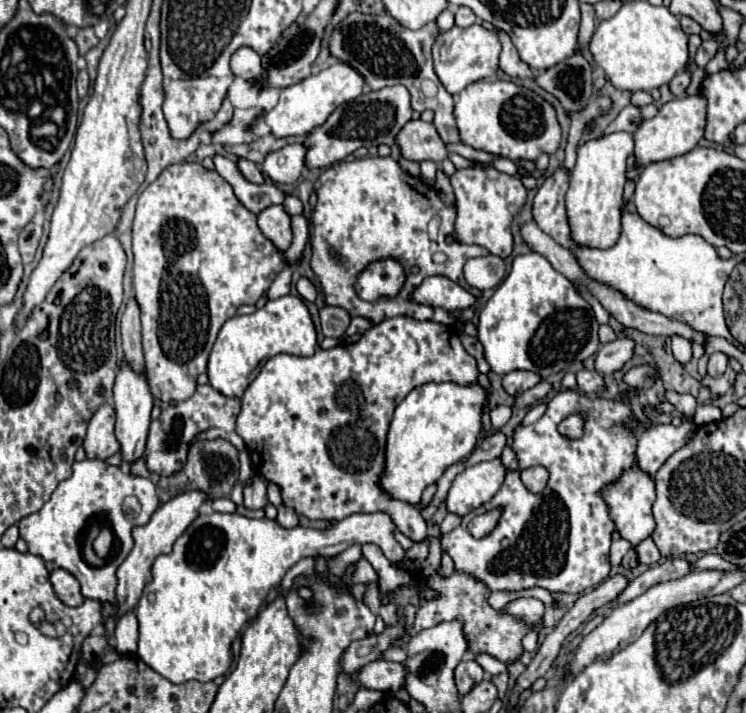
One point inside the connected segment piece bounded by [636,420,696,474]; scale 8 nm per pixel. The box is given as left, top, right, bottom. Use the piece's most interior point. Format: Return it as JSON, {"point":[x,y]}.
{"point":[656,444]}

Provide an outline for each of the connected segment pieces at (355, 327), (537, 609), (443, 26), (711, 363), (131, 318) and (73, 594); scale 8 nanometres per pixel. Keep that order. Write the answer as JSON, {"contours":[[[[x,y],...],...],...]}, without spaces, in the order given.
{"contours":[[[[352,318],[352,320],[350,320],[350,326],[348,326],[348,330],[346,330],[346,336],[358,334],[358,332],[366,332],[370,326],[372,326],[372,324],[370,324],[370,320],[366,320],[366,318]]],[[[518,598],[514,602],[510,602],[506,608],[504,608],[508,614],[516,616],[516,618],[522,618],[526,620],[528,624],[536,624],[536,622],[542,622],[542,614],[544,614],[544,604],[536,598]]],[[[450,8],[444,10],[444,12],[436,18],[436,26],[438,26],[440,32],[446,32],[446,30],[450,30],[450,28],[454,26],[454,14],[452,14]]],[[[722,352],[710,354],[710,360],[708,360],[708,374],[710,376],[722,376],[726,366],[728,366],[728,356],[726,354],[722,354]]],[[[132,298],[126,306],[122,316],[122,348],[124,348],[124,362],[130,362],[138,374],[144,372],[144,356],[140,344],[140,310],[136,300]]],[[[52,570],[50,582],[54,586],[54,592],[66,606],[80,606],[84,602],[78,580],[72,574],[66,574],[66,570]]]]}

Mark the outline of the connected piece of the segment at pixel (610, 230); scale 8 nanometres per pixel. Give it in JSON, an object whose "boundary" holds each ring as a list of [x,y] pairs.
{"boundary":[[[628,132],[602,136],[578,148],[576,168],[572,172],[570,188],[566,194],[566,220],[576,246],[606,250],[618,242],[622,190],[626,184],[626,158],[632,150],[634,136]]]}

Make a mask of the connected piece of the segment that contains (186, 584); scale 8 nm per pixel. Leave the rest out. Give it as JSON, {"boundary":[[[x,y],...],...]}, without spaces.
{"boundary":[[[208,512],[200,514],[186,532],[174,542],[174,550],[170,554],[162,554],[154,560],[152,580],[146,584],[142,598],[136,606],[140,640],[138,640],[138,656],[158,674],[168,678],[174,684],[200,680],[210,682],[218,676],[224,676],[232,664],[232,642],[244,628],[244,624],[254,618],[266,600],[272,586],[278,586],[284,574],[304,556],[336,556],[350,548],[352,544],[376,544],[384,556],[398,564],[404,560],[406,552],[394,540],[394,522],[388,514],[352,514],[326,530],[314,528],[282,528],[276,520],[252,520],[240,514],[220,514]]]}

